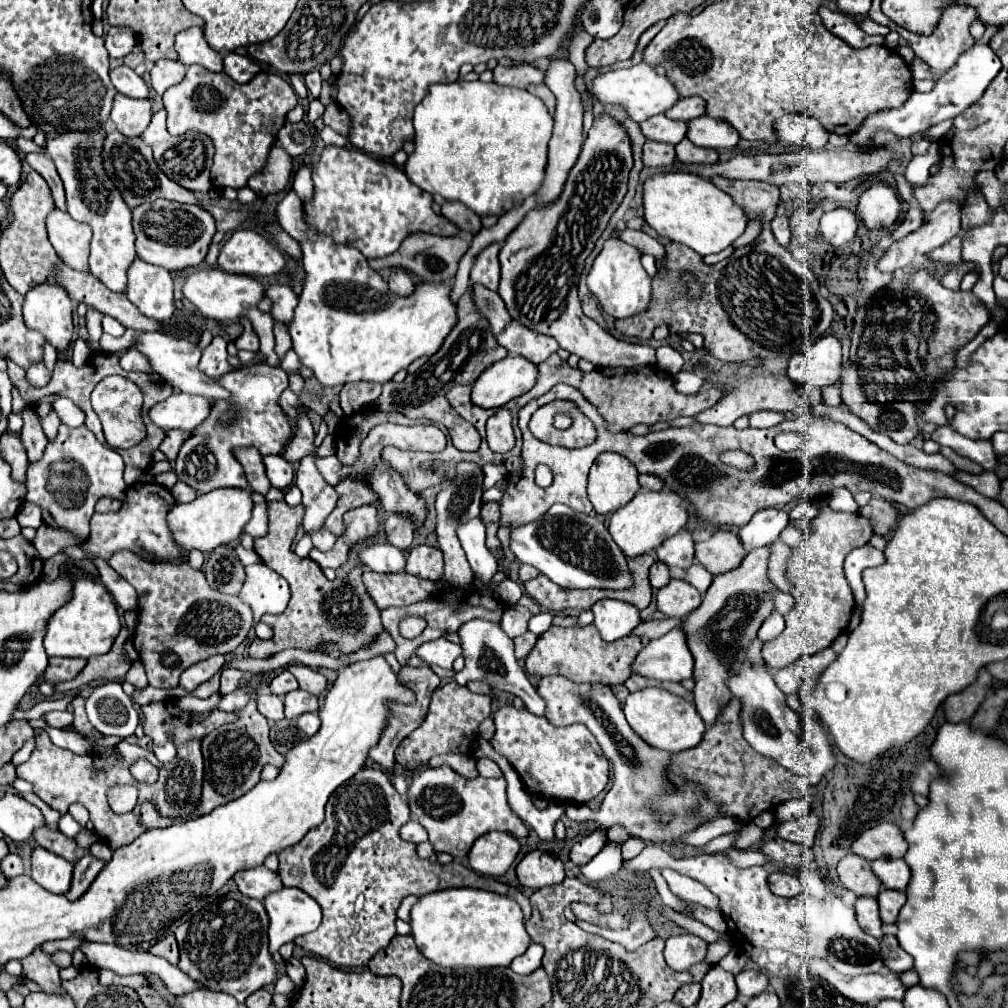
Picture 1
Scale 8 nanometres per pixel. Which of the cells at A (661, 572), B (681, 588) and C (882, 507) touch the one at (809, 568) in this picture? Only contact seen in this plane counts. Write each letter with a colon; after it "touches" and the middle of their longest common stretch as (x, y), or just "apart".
A: apart
B: apart
C: touches (868, 519)

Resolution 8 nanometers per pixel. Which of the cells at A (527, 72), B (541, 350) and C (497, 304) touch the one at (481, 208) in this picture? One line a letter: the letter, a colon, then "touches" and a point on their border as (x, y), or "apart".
A: touches (509, 85)
B: apart
C: apart

